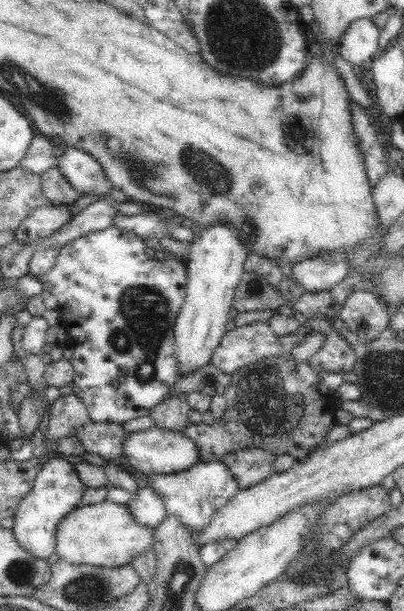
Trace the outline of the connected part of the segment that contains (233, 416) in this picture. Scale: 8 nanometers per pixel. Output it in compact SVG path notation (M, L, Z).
M279 356L269 361L255 362L238 369L231 375L231 383L227 387L227 413L212 424L189 422L184 434L197 445L201 461L224 461L224 457L233 450L260 447L275 453L290 453L298 461L307 457L315 445L319 445L325 435L336 424L335 393L319 377L318 371L308 361L295 363L294 359Z

